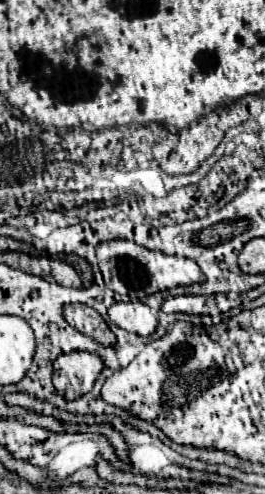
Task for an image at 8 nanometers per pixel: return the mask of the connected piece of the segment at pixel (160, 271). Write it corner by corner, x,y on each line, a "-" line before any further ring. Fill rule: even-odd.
109,239
97,243
95,249
105,285
123,291
123,295
131,295
131,299
141,299
145,295
171,289
177,285
191,285
203,281
203,273
195,261
179,255
167,255
163,251
151,251
147,247
139,247
135,241
129,239

